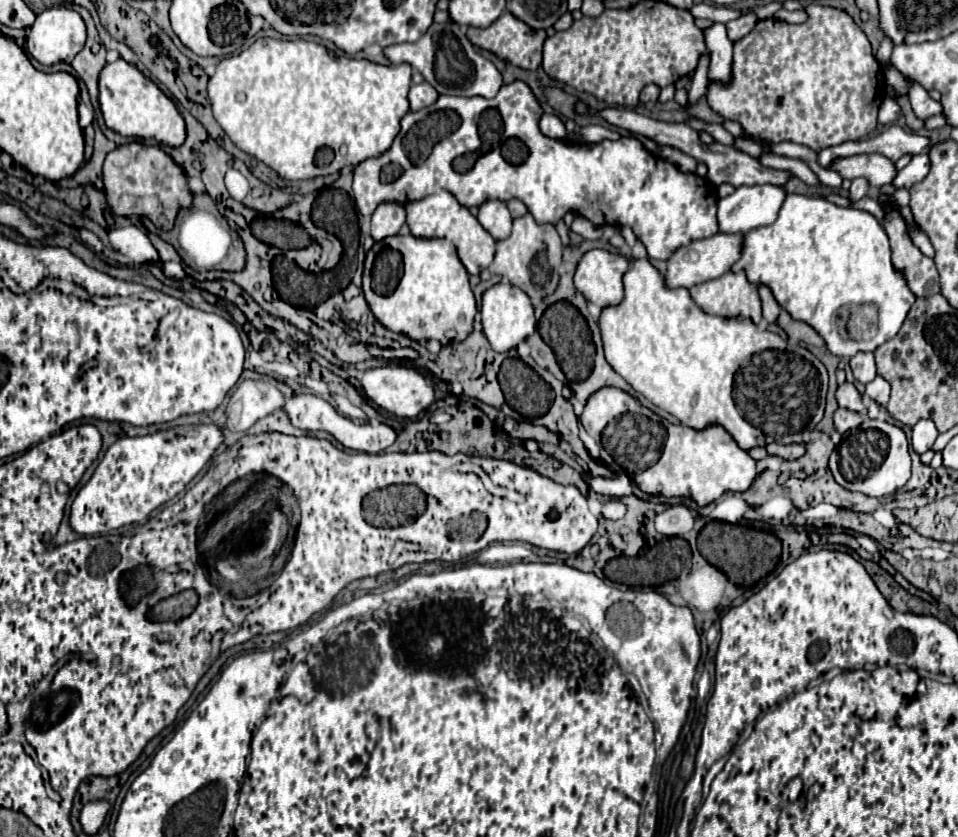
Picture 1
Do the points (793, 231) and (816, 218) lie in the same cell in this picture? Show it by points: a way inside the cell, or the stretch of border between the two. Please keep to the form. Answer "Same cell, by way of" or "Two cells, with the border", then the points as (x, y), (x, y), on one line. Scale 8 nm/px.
Same cell, by way of (804, 227)

